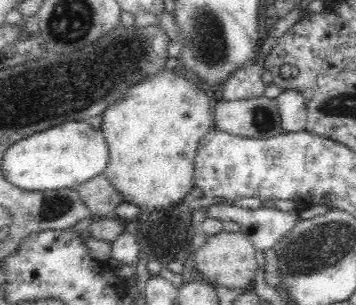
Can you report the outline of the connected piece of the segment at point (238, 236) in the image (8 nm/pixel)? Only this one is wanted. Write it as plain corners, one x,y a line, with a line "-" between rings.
220,231
212,236
206,237
206,242
194,253
194,265
202,275
204,279
202,281
208,284
220,284
230,289
240,289
240,287
246,287
256,282
256,272
258,265
256,262
256,247
252,244
252,241
248,240
248,236
241,232
228,232

